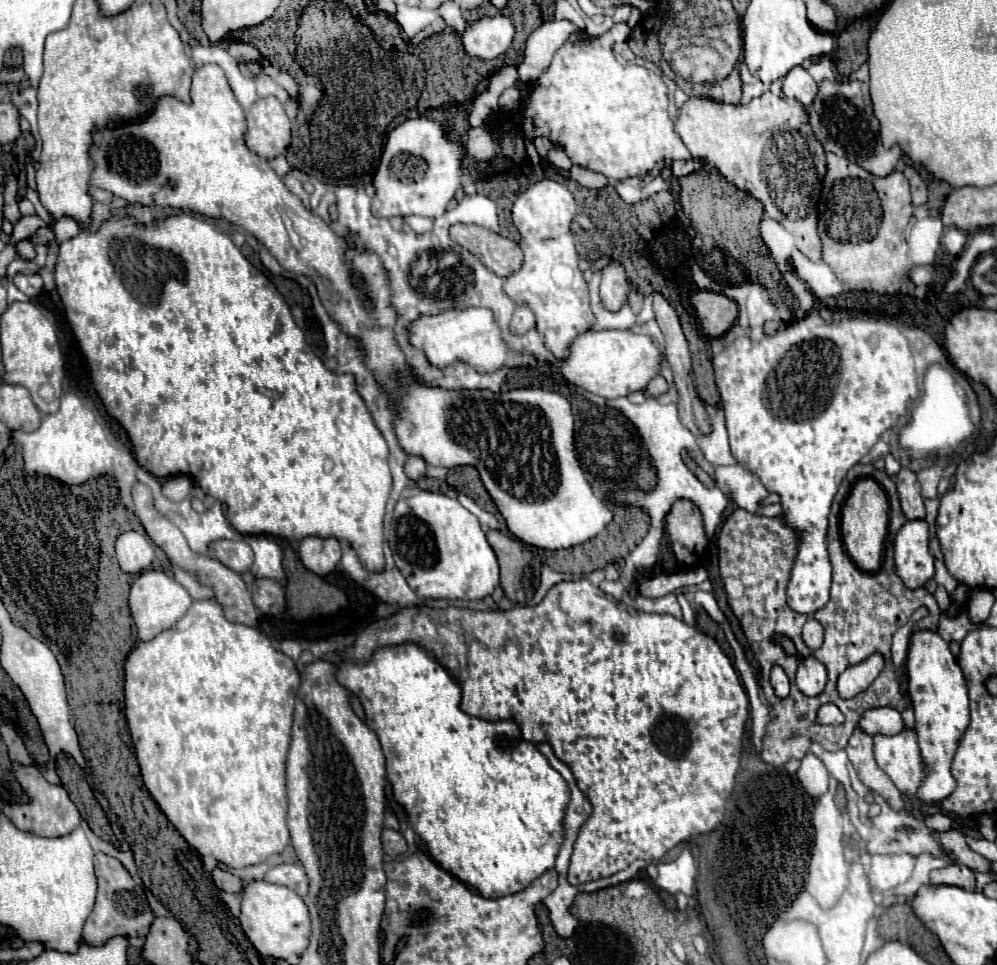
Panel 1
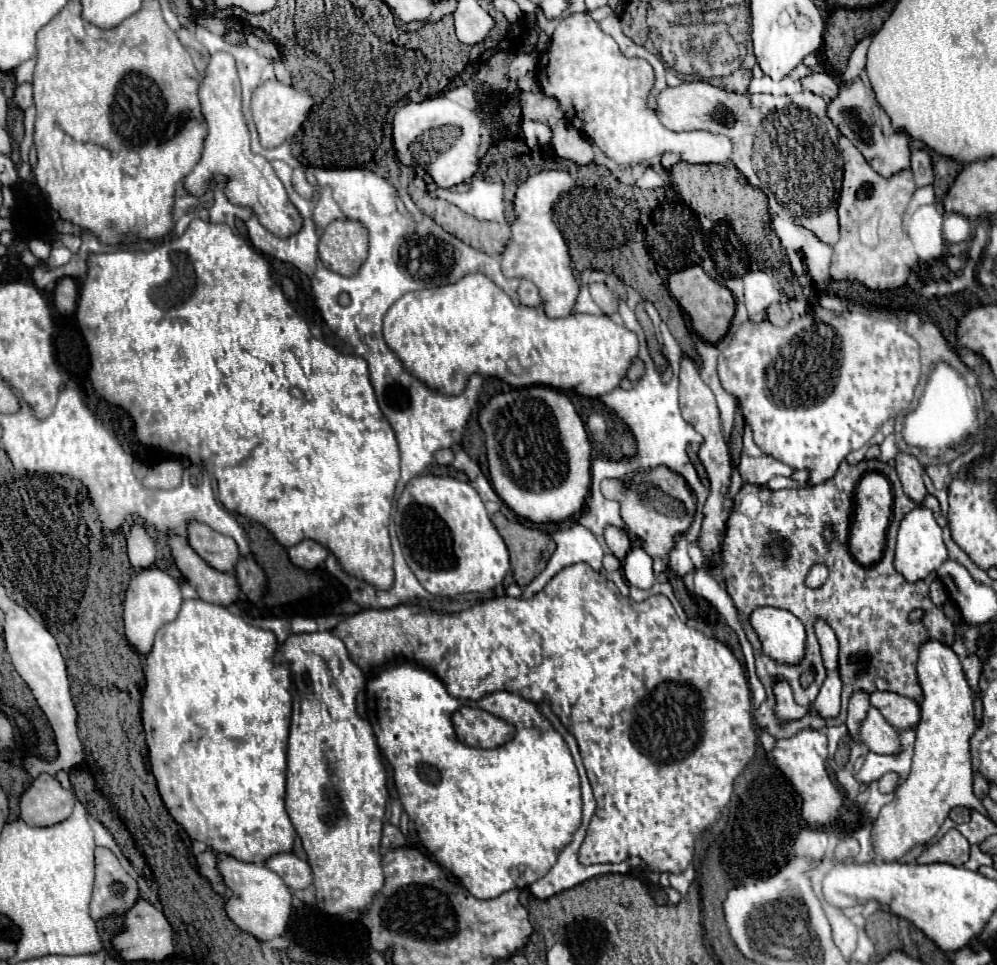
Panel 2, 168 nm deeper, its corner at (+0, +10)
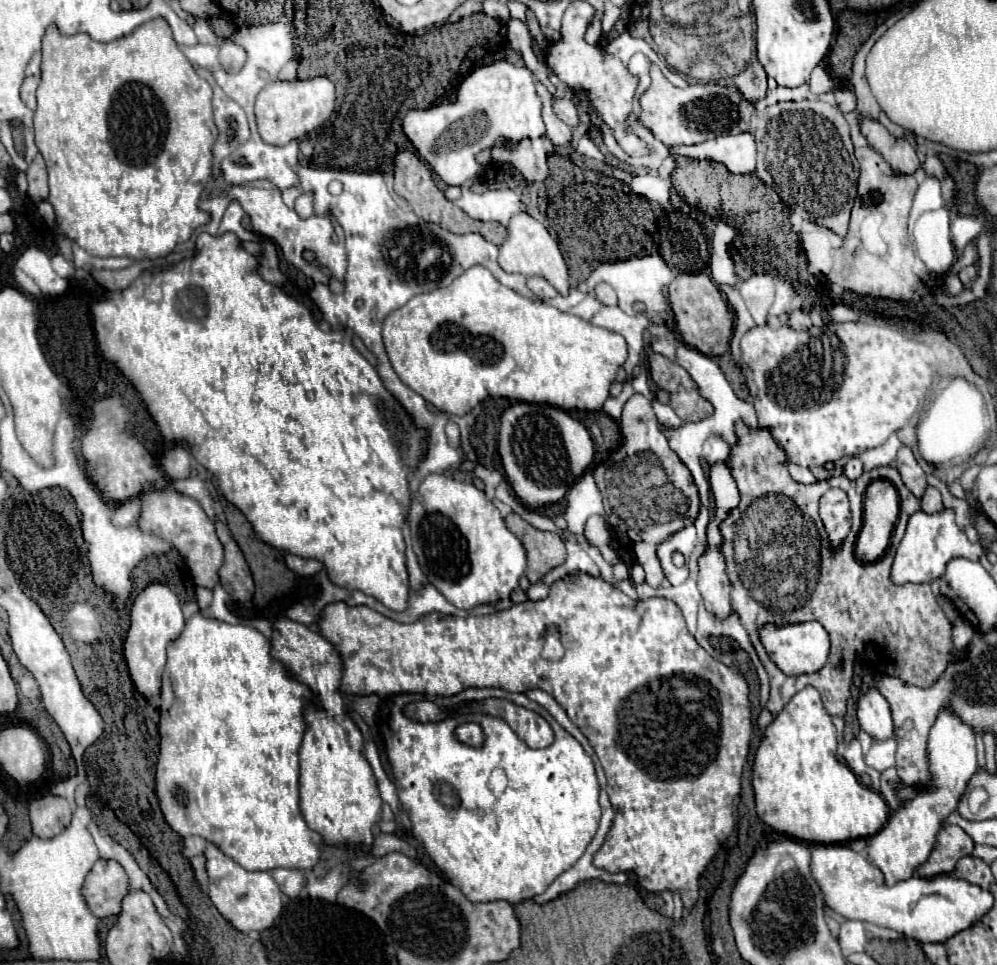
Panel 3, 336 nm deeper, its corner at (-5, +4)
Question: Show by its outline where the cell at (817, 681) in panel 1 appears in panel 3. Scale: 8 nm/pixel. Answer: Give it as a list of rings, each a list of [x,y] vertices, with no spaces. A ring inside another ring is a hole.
[[[805,687],[767,727],[755,755],[753,789],[757,815],[773,829],[807,843],[847,843],[875,835],[889,817],[885,799],[863,787],[853,771],[837,761],[837,733],[819,691]]]

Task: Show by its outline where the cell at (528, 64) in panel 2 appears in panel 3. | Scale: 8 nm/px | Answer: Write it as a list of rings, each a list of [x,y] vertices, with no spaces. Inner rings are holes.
[[[501,53],[495,55],[495,61],[491,65],[479,67],[463,79],[457,91],[457,101],[453,105],[444,105],[446,100],[443,99],[443,102],[429,109],[411,109],[403,119],[403,131],[417,149],[419,157],[427,161],[447,185],[463,185],[469,179],[479,179],[483,167],[477,163],[477,153],[493,147],[497,137],[513,137],[513,143],[519,143],[525,137],[539,139],[545,135],[545,125],[541,119],[541,99],[535,93],[533,73],[527,67],[515,67],[503,61]]]

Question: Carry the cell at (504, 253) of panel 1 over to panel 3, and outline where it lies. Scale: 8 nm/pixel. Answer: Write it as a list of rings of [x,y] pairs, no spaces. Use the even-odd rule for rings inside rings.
[[[401,151],[395,157],[395,191],[397,195],[401,195],[403,199],[407,199],[407,203],[411,205],[413,213],[417,217],[421,217],[425,223],[435,223],[455,235],[463,235],[463,233],[479,233],[483,235],[487,241],[491,241],[493,245],[503,245],[503,241],[507,239],[507,229],[499,223],[483,223],[483,221],[475,221],[471,219],[467,213],[463,213],[459,207],[455,207],[451,201],[447,201],[443,197],[443,193],[437,189],[437,185],[433,183],[431,171],[409,151]]]

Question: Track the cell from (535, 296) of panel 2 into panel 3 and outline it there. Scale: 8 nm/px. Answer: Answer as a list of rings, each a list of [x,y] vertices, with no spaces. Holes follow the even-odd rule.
[[[529,277],[529,279],[527,279],[527,287],[529,287],[541,301],[551,299],[551,297],[557,295],[557,291],[555,291],[543,277]]]

